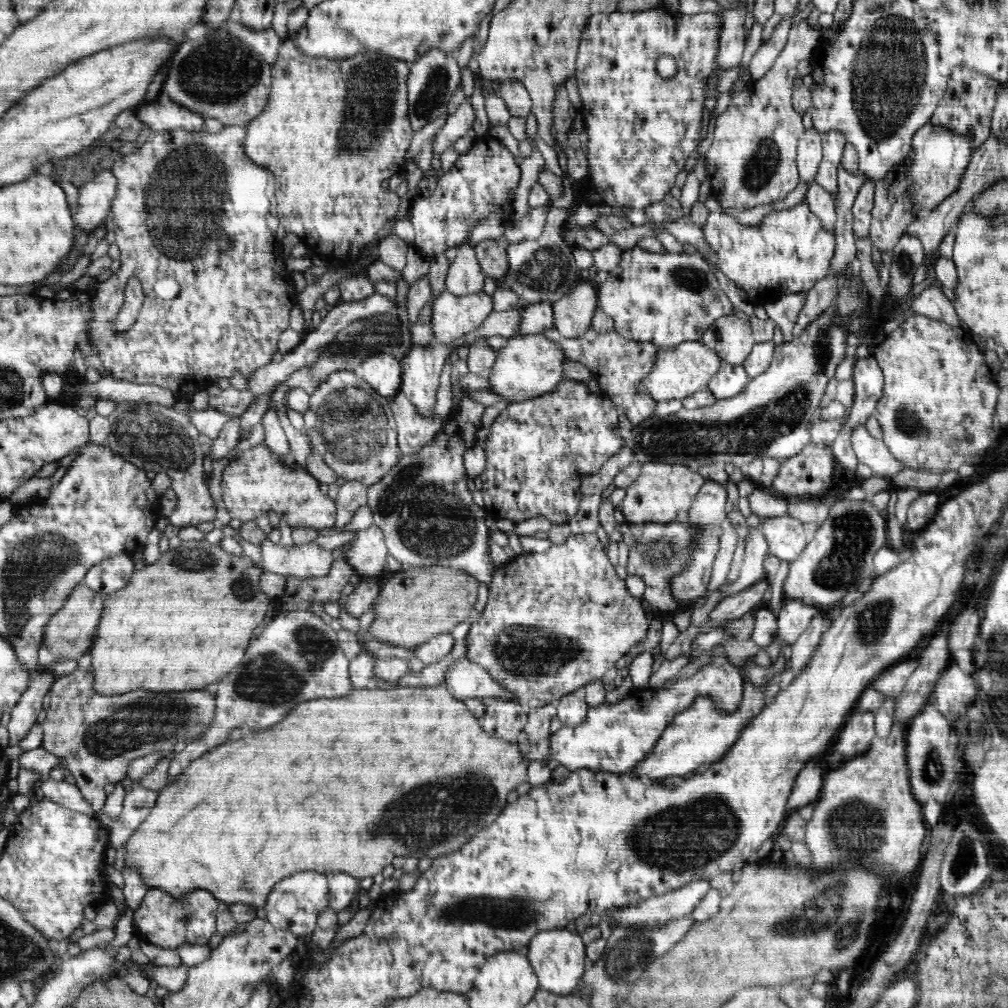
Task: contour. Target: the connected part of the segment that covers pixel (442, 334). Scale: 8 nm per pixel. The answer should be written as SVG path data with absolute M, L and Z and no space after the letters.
M445 290L432 306L431 326L434 337L442 343L450 344L478 328L492 310L492 295L483 290L460 296Z

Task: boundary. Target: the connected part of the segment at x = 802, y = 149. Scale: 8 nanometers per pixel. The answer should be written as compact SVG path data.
M816 128L805 130L799 139L797 165L800 184L811 185L823 158L822 133Z

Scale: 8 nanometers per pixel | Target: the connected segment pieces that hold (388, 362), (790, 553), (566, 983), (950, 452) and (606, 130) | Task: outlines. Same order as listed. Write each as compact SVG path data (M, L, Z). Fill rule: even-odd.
M388 353L364 357L359 372L381 396L393 398L401 390L401 361Z
M790 515L762 519L759 529L768 543L767 554L788 563L794 563L808 544L804 523Z
M567 929L539 932L530 940L524 952L528 955L534 974L539 978L539 988L557 995L570 995L576 990L578 980L584 976L584 968L589 964L582 937Z
M916 314L916 316L910 315L903 323L896 324L896 329L891 330L882 342L873 343L872 352L876 362L880 365L880 369L882 369L882 373L884 373L884 395L876 404L873 417L880 423L883 441L892 455L901 460L904 466L908 468L930 471L937 475L950 470L958 471L962 464L977 465L985 450L998 440L1000 434L997 425L993 422L1000 388L996 384L995 373L986 365L982 351L978 346L978 338L961 326L954 327L942 320L932 320L927 316Z
M649 10L634 12L609 12L596 13L590 16L582 31L580 46L578 46L577 59L575 64L575 79L579 86L581 96L580 113L584 117L585 132L588 135L587 160L590 164L590 175L586 181L580 181L583 187L583 199L575 199L574 204L586 203L595 206L611 206L619 210L643 210L651 204L664 200L666 194L670 194L671 188L675 186L676 176L685 170L687 159L695 152L699 146L700 133L702 132L702 120L704 110L704 94L706 94L706 82L712 74L716 74L718 63L718 44L720 44L721 32L723 31L723 16L715 12L705 12L700 14L683 14L680 18L674 17L670 11ZM660 56L672 56L677 64L677 72L670 78L663 78L656 71L656 60Z

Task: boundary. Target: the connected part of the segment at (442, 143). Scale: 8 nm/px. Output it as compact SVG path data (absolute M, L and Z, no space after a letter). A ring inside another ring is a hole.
M470 99L458 106L456 112L448 117L446 125L438 131L435 140L434 153L442 155L445 150L452 148L452 144L473 128L474 110Z

